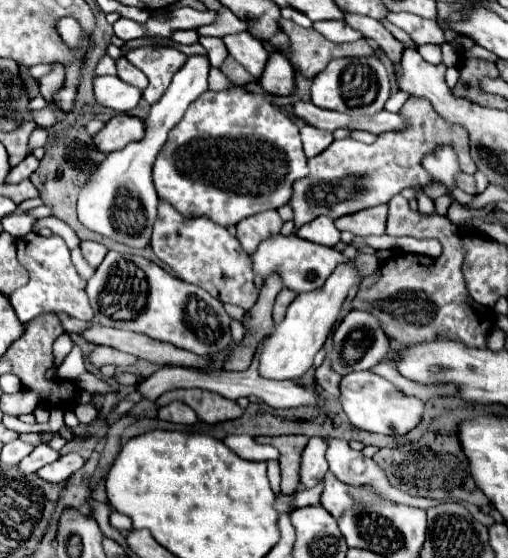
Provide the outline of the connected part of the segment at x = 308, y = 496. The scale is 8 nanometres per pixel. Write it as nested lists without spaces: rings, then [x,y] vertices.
[[[317,483],[315,487],[311,487],[311,489],[299,487],[299,493],[297,493],[297,497],[295,497],[295,501],[293,501],[291,509],[295,509],[295,507],[305,507],[305,505],[315,505],[315,503],[319,503],[319,495],[321,495],[321,485],[319,485],[319,483]]]

